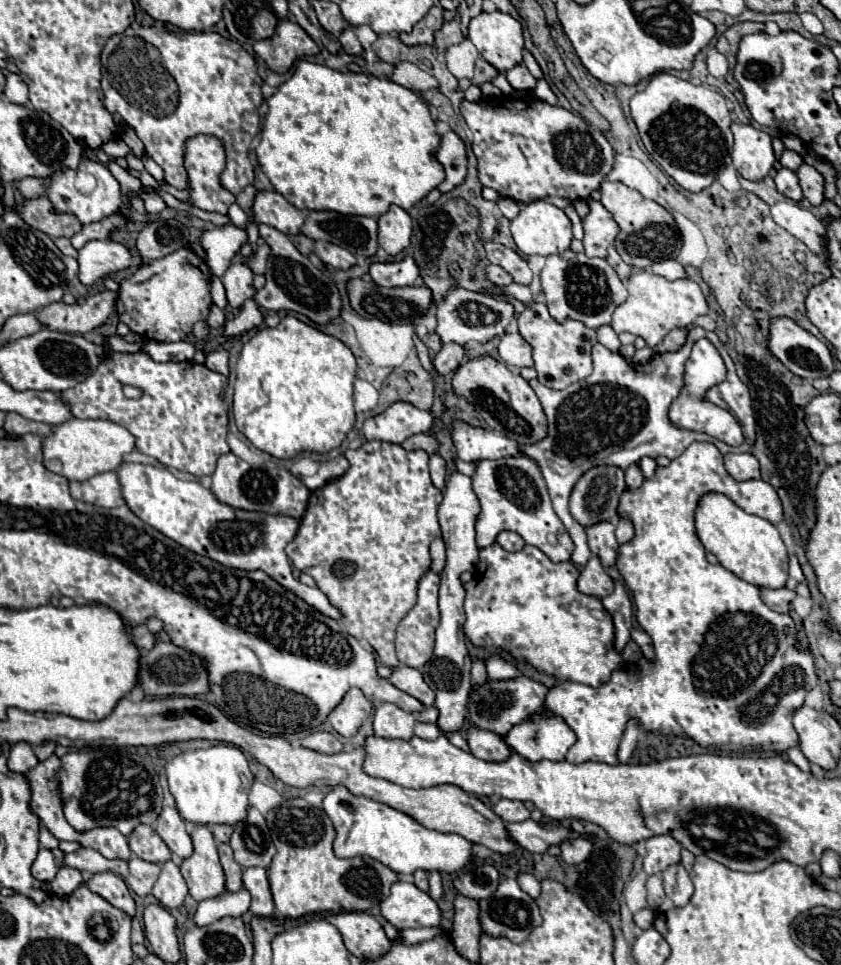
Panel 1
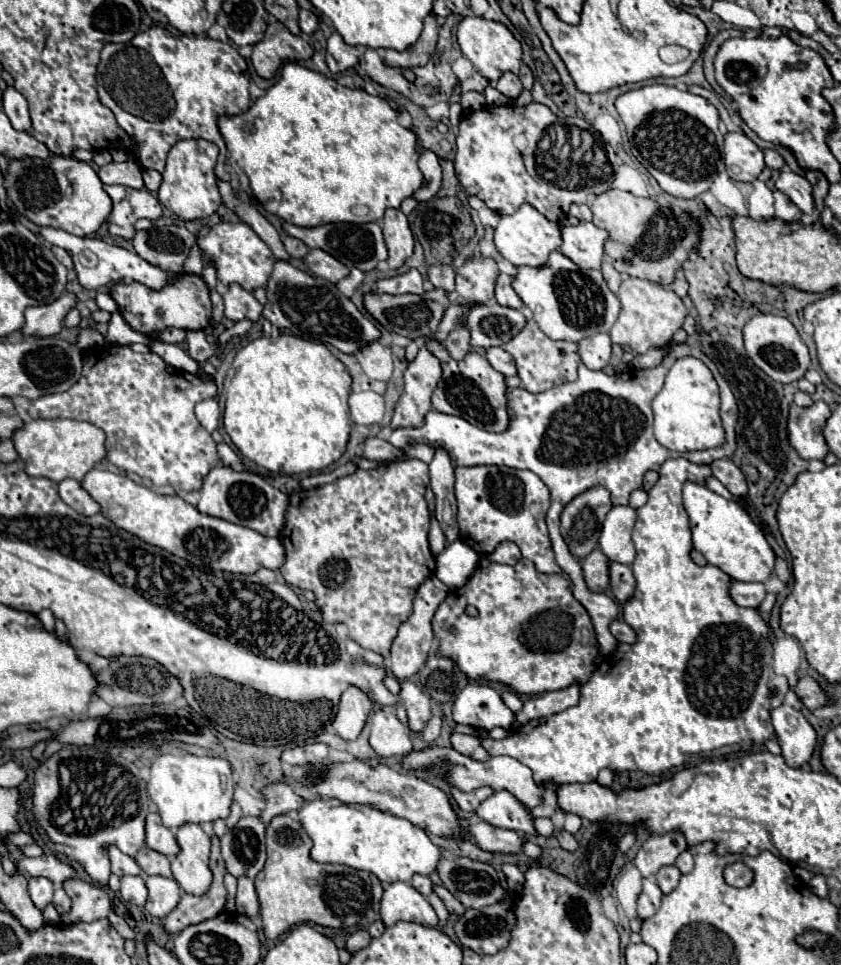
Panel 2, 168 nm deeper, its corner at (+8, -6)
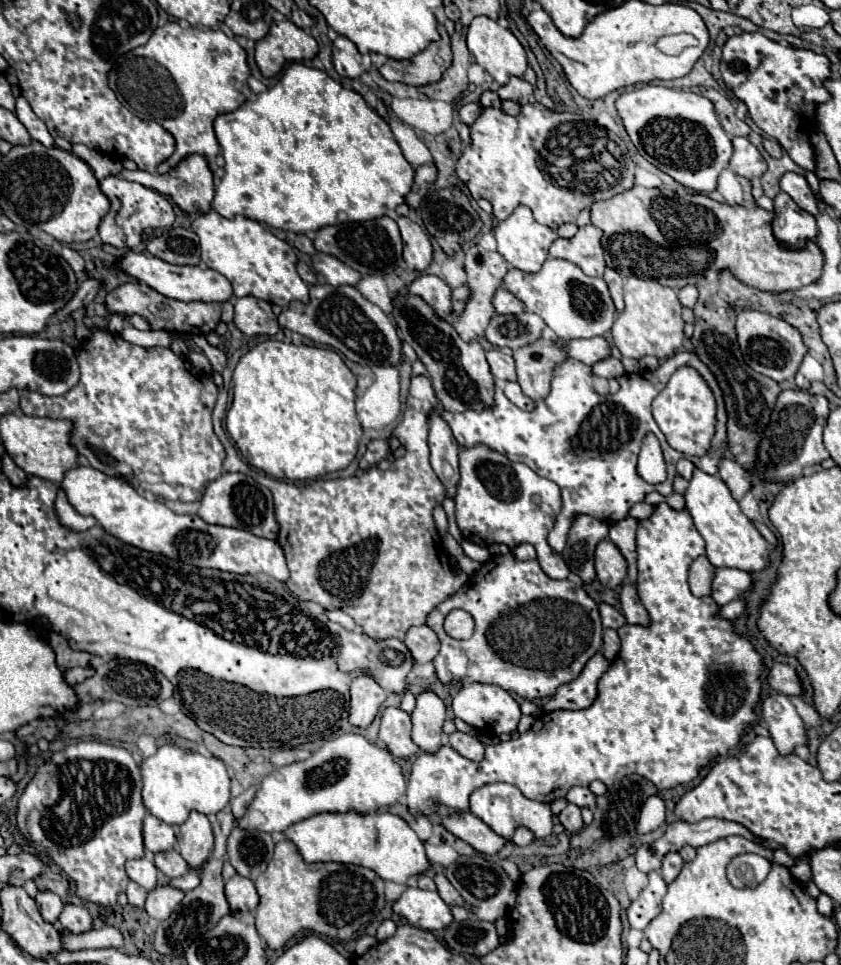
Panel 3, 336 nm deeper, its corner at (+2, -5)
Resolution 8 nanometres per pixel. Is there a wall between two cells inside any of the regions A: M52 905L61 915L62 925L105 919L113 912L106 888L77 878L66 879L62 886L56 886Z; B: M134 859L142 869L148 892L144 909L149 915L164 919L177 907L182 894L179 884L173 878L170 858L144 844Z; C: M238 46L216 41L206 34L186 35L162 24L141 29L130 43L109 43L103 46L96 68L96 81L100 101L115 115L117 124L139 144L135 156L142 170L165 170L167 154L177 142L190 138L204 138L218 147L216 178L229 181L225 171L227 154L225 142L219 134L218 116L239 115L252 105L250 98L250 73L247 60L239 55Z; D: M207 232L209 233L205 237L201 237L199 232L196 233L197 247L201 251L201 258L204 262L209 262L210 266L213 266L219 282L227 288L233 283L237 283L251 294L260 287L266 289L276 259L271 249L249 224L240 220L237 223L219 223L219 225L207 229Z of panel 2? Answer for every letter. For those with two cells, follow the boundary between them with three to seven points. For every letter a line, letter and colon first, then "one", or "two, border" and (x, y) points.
A: two, border (62, 886), (61, 888), (71, 900), (71, 906), (68, 911), (61, 915)
B: two, border (144, 876), (159, 874), (172, 878)
C: one
D: one

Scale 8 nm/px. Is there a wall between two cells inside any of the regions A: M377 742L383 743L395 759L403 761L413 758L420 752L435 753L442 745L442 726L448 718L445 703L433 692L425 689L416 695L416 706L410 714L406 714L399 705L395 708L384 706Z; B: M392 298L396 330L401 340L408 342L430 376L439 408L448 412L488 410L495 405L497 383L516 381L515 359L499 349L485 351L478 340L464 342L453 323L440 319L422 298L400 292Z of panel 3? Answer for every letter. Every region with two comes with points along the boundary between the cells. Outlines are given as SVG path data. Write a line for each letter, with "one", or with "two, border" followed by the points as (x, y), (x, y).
A: two, border (410, 715), (411, 738), (421, 751)
B: two, border (486, 351), (486, 362), (497, 382)

